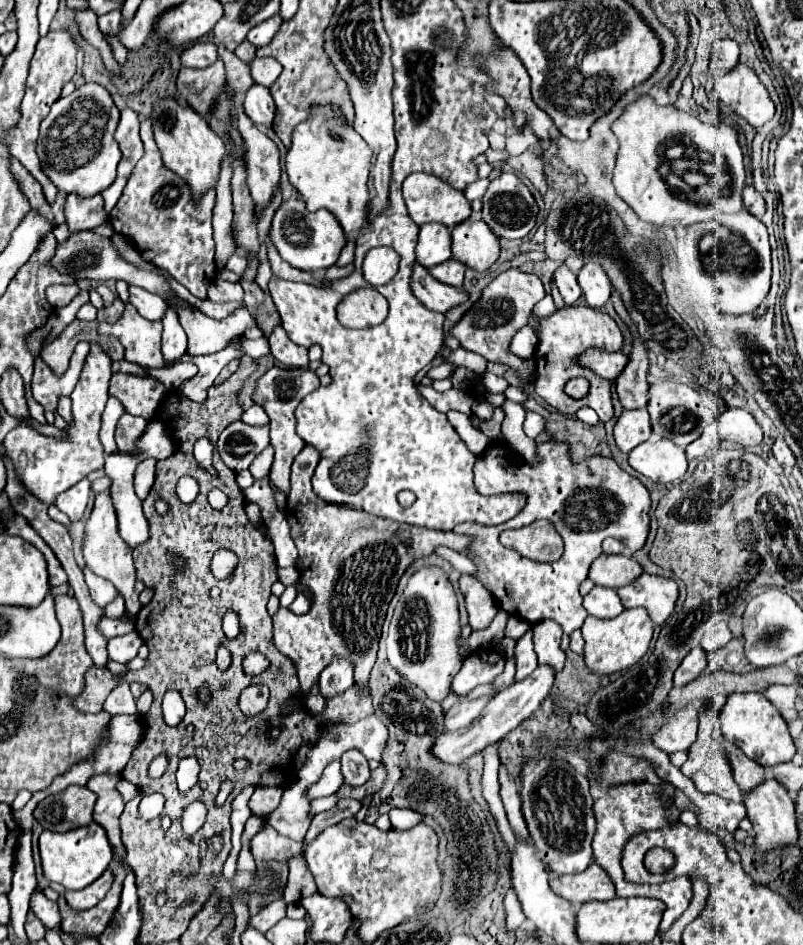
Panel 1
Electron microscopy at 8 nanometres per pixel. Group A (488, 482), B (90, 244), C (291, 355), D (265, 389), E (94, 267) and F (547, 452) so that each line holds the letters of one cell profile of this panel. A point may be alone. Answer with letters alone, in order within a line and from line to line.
A F
B E
C
D

